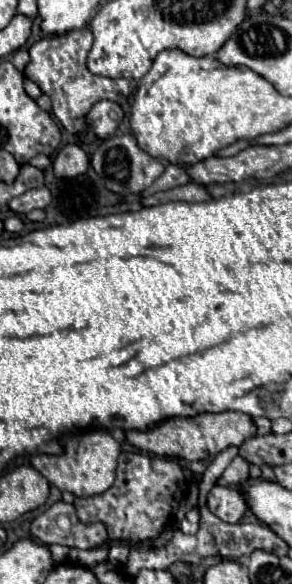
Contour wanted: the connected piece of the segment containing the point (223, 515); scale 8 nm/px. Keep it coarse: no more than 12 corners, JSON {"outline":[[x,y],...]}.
{"outline":[[215,485],[207,507],[219,519],[237,523],[247,511],[243,495]]}

